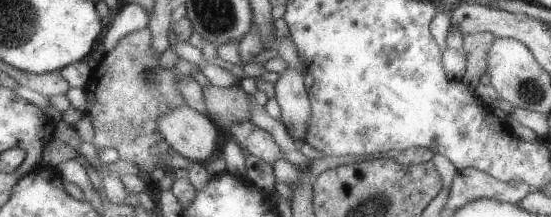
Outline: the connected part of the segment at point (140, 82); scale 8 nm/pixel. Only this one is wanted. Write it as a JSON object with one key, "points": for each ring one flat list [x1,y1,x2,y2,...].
{"points":[[149,27,125,35,116,47,104,54,99,64,91,69,85,87,87,106,84,111,93,128,92,144,95,151,112,147,119,159,138,167,138,173,147,178,156,169,170,171,164,163,166,155,173,150,159,134,156,121,168,109,185,105,180,91,176,89,175,68,162,68,158,59,162,53,152,51,152,35]]}

